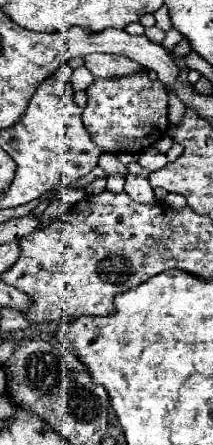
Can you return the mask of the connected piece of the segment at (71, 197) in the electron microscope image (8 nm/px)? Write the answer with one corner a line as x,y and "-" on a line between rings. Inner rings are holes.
78,188
78,190
62,190
58,192
54,198
60,198
62,202
68,202
68,204
76,204
78,200
82,200
86,196
86,190
84,188

